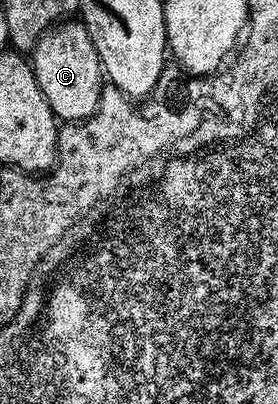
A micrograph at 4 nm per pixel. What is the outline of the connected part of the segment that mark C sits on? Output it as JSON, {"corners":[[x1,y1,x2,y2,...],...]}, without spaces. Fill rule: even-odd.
{"corners":[[65,19,47,29,38,39,30,54,30,64,50,103,52,114,64,123,85,121,100,107,100,92,106,88,106,78,100,67,100,56,88,34,88,28,79,19]]}

